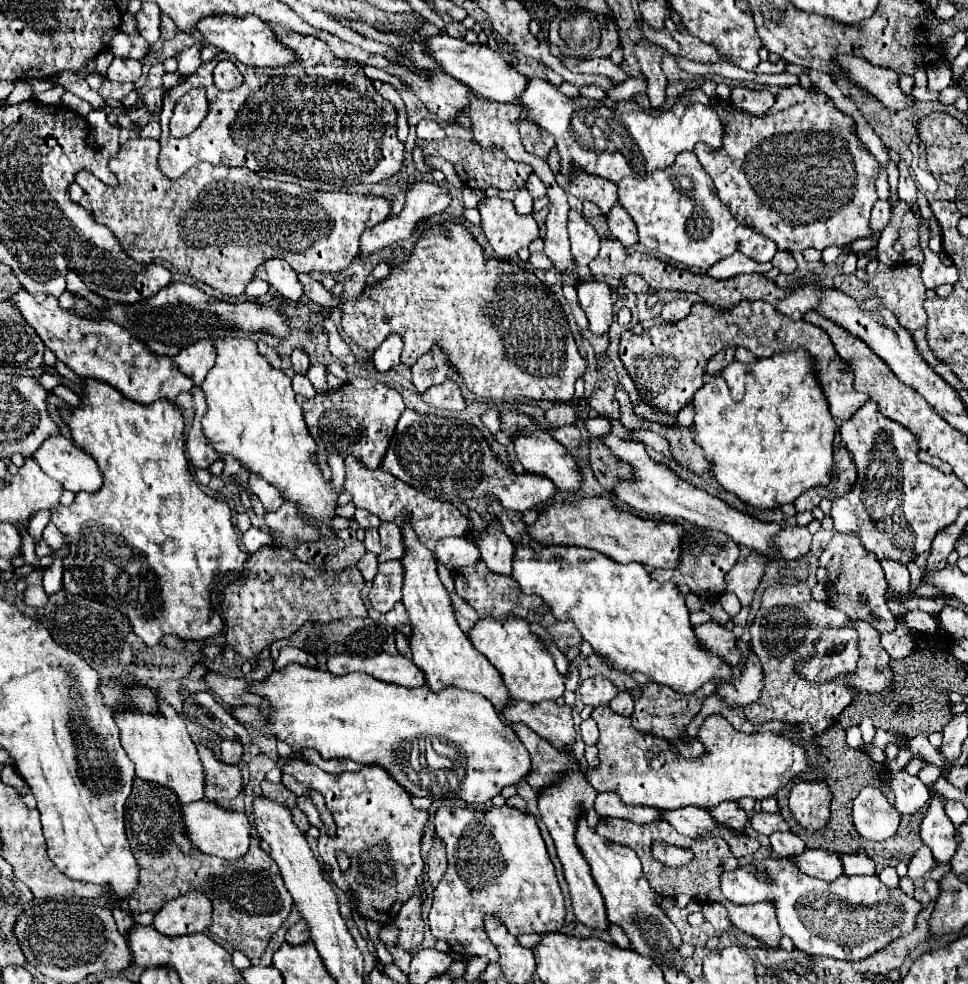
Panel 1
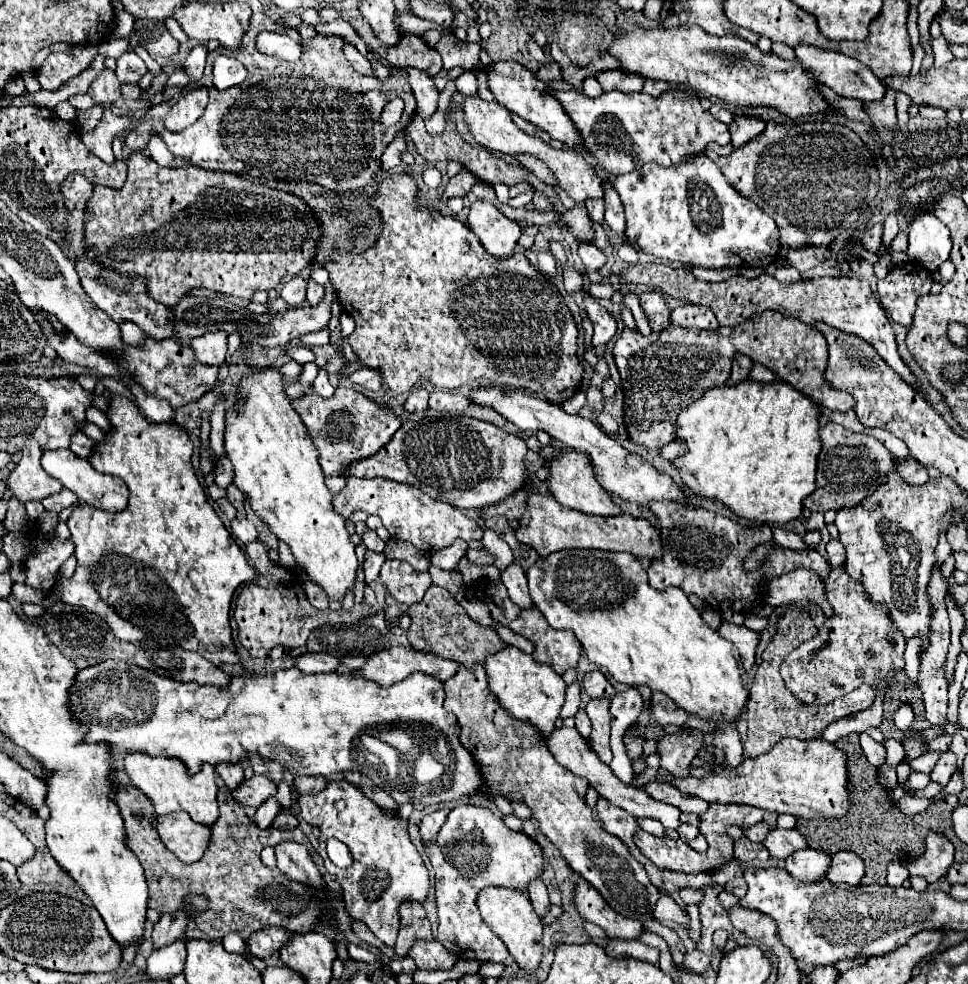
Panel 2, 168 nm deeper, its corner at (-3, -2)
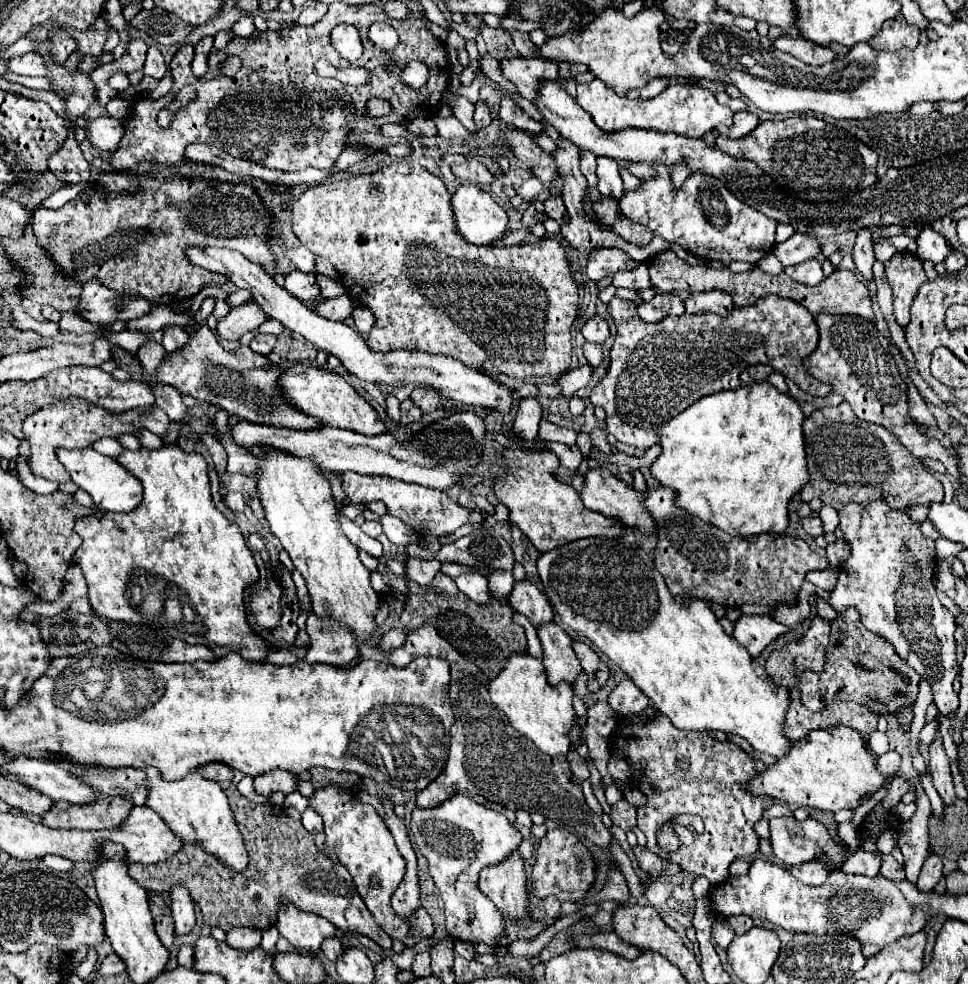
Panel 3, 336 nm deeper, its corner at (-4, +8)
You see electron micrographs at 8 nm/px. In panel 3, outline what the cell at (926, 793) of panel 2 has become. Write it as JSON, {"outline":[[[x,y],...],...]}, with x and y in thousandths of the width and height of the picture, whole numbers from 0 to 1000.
{"outline":[[[925,790],[925,792],[920,794],[918,808],[912,812],[912,820],[923,822],[923,820],[931,814],[931,810],[933,810],[935,806],[939,806],[939,802],[941,802],[941,796],[939,796],[935,790]]]}

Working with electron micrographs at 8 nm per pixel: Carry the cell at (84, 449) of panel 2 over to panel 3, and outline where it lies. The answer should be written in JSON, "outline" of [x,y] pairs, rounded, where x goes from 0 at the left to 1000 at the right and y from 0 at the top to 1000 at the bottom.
{"outline":[[[106,444],[106,446],[98,448],[94,454],[96,454],[98,458],[102,458],[104,462],[111,462],[111,464],[117,464],[117,466],[119,466],[119,462],[123,462],[123,458],[127,456],[125,450],[123,450],[121,446],[117,446],[117,444]]]}

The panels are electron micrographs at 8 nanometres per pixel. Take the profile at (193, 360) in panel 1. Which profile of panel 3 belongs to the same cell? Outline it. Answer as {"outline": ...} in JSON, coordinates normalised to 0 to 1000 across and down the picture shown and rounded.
{"outline":[[[247,310],[241,312],[235,322],[224,326],[224,340],[228,345],[237,345],[237,347],[247,347],[251,338],[265,334],[270,328],[274,326],[274,318],[268,310]]]}

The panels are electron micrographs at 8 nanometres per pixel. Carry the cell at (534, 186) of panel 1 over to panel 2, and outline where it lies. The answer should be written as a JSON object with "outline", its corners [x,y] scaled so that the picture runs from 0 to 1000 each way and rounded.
{"outline":[[[552,194],[550,206],[552,206],[552,210],[554,210],[556,214],[572,214],[572,208],[568,206],[568,202],[566,202],[562,196],[558,196],[558,194]]]}

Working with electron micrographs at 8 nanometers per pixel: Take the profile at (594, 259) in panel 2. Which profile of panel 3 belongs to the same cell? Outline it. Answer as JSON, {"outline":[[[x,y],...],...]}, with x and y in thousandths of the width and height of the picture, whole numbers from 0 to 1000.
{"outline":[[[619,251],[619,253],[613,253],[608,255],[608,261],[606,261],[606,282],[611,286],[619,286],[627,279],[633,279],[637,275],[646,275],[646,273],[654,273],[656,271],[656,265],[642,253],[625,253],[625,251]]]}

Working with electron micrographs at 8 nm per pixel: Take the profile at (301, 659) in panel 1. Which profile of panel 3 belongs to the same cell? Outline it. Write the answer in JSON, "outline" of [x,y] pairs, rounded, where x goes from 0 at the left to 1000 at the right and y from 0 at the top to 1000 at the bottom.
{"outline":[[[325,623],[317,627],[317,643],[319,643],[319,660],[315,672],[319,674],[338,674],[346,678],[356,678],[365,670],[371,668],[369,649],[354,635],[354,631],[332,629]]]}

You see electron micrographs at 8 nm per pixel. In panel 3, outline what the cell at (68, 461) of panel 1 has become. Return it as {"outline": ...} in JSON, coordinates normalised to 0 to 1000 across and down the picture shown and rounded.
{"outline":[[[90,454],[90,456],[59,456],[59,464],[65,471],[65,475],[69,477],[69,481],[73,483],[73,489],[80,495],[84,495],[86,499],[90,499],[96,505],[98,513],[104,515],[106,519],[131,521],[144,513],[144,509],[148,505],[144,487],[139,487],[131,477],[127,477],[123,471],[119,471],[119,466],[104,462],[94,454]]]}

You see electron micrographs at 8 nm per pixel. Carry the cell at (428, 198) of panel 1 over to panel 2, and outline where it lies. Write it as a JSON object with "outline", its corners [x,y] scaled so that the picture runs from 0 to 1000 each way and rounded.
{"outline":[[[477,172],[473,178],[469,178],[469,180],[465,180],[465,184],[463,184],[463,190],[459,192],[459,204],[463,204],[465,200],[479,200],[486,192],[488,192],[488,188],[492,186],[494,182],[490,180],[490,178],[486,178],[486,174],[481,174],[481,172]]]}

